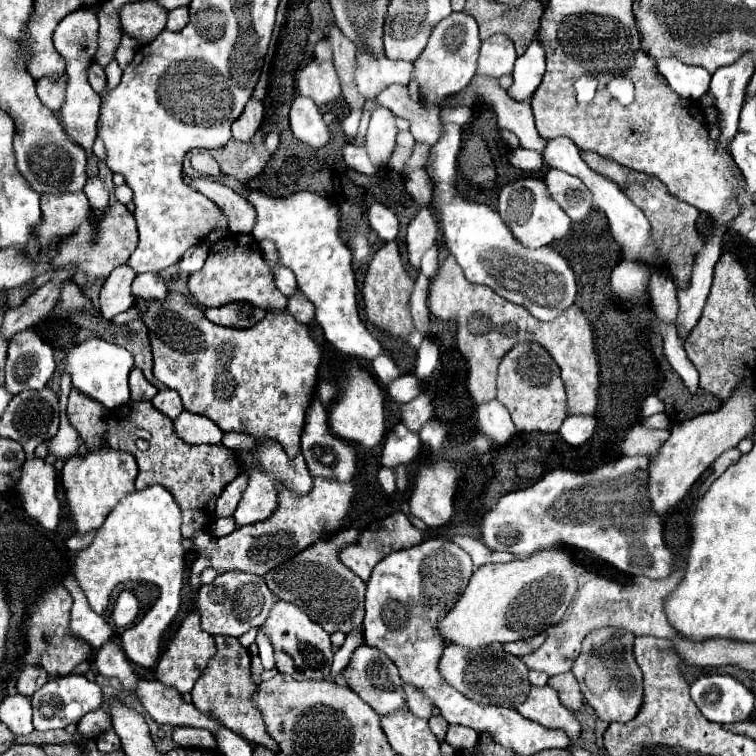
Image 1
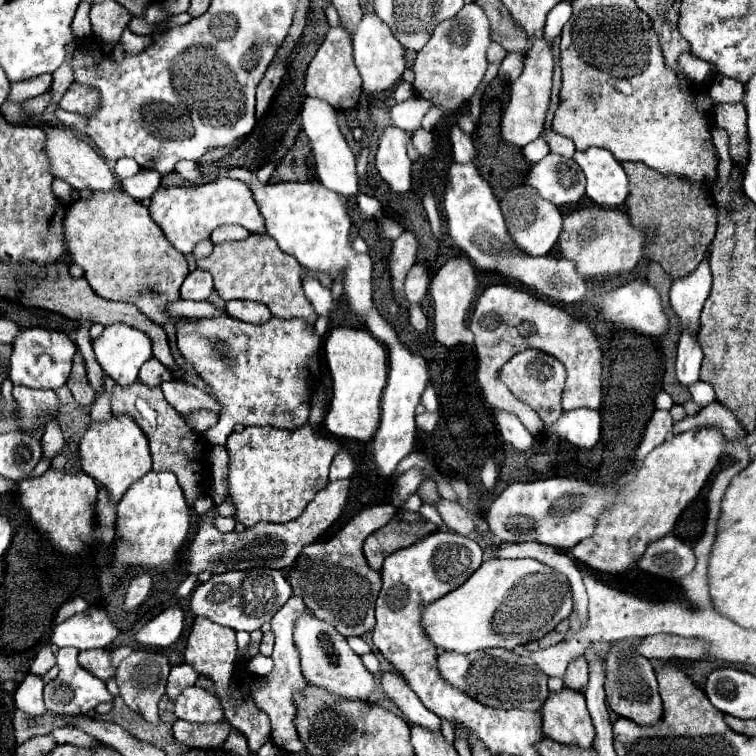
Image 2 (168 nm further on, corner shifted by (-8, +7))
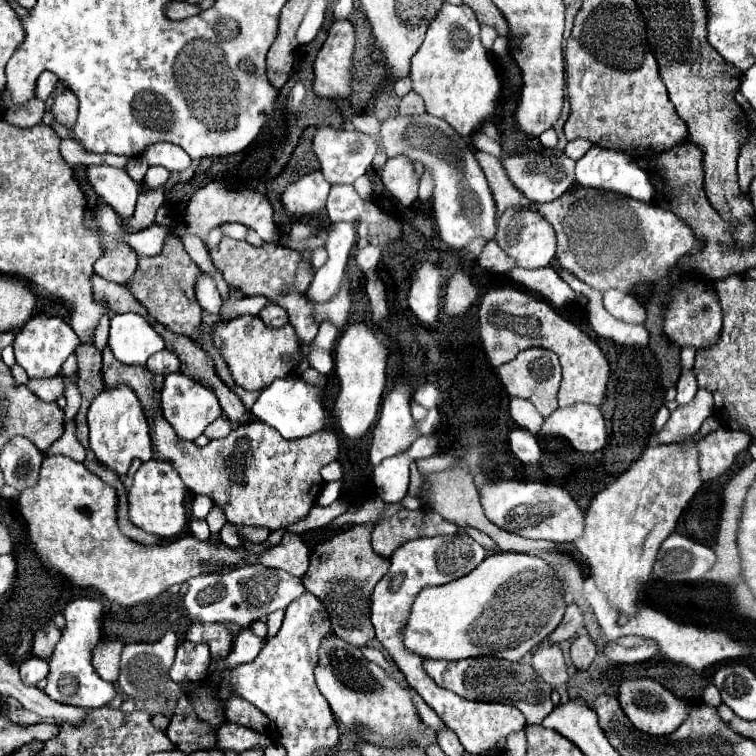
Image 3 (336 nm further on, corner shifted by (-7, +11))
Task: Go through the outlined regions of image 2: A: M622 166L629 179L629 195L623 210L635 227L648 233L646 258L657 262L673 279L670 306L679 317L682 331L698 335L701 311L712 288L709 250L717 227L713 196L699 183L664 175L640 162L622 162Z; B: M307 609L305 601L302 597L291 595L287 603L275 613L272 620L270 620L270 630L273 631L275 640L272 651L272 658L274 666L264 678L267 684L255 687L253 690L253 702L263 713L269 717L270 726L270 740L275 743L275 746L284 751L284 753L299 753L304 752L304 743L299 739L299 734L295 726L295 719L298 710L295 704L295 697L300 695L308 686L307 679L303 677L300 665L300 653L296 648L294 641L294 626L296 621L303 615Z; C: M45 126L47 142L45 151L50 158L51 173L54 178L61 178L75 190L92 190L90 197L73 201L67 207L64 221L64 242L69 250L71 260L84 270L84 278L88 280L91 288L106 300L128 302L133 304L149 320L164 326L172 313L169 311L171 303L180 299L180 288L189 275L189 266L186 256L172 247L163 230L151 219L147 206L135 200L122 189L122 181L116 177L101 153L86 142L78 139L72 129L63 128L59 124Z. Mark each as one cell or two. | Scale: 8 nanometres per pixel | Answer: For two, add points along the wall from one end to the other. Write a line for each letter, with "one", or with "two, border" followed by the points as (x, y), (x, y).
A: two, border (708, 253), (692, 271), (682, 277), (673, 279)
B: one
C: two, border (122, 190), (111, 189), (92, 192)

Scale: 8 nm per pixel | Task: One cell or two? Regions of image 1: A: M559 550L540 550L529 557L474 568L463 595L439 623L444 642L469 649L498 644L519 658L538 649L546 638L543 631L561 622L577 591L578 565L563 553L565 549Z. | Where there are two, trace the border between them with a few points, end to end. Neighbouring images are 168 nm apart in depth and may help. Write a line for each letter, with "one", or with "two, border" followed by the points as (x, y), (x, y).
A: two, border (542, 633), (504, 642), (501, 645)

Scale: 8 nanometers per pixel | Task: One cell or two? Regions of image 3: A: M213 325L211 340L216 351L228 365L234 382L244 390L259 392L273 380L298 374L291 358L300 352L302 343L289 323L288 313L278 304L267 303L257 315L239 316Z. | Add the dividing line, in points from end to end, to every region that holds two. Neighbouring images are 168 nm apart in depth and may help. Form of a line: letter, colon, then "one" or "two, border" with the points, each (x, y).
A: two, border (256, 315), (268, 326), (279, 327), (288, 323)

